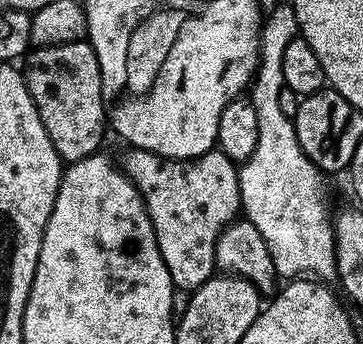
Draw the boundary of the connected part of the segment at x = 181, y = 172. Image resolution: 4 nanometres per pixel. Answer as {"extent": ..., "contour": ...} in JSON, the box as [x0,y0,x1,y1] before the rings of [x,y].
{"extent":[122,148,241,292],"contour":[[[135,148],[122,161],[122,169],[134,185],[140,189],[144,198],[144,206],[152,221],[152,227],[158,240],[158,248],[162,252],[162,260],[172,274],[173,287],[180,286],[185,292],[191,292],[213,277],[216,270],[216,245],[220,233],[232,222],[237,221],[241,213],[240,175],[237,163],[231,162],[218,148],[206,151],[201,158],[163,158],[154,152],[146,152]]]}

